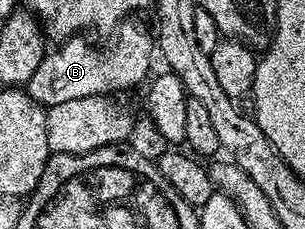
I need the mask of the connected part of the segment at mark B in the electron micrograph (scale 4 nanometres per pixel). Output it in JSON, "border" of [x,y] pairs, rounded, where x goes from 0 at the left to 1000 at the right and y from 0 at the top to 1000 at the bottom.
{"border":[[[426,74],[384,122],[367,157],[370,192],[328,223],[289,188],[289,166],[243,162],[197,192],[190,223],[164,218],[92,354],[89,393],[102,428],[157,476],[207,459],[207,441],[246,441],[259,424],[302,415],[367,419],[370,397],[410,397],[446,362],[472,367],[492,341],[489,288],[508,258],[508,170],[459,100],[459,79]]]}

